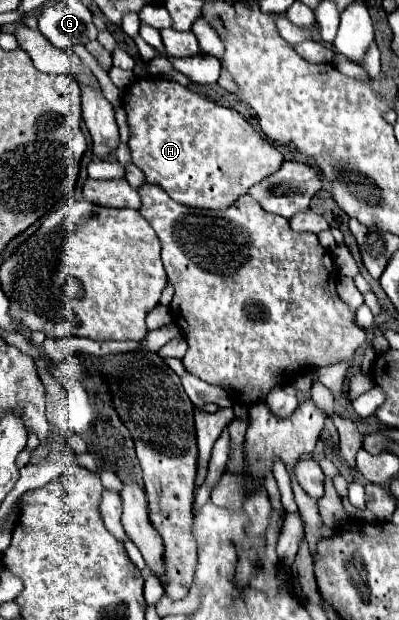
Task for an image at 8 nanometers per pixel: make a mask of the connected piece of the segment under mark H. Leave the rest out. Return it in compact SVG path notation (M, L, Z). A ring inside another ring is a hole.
M143 77L125 93L123 101L131 133L129 147L133 163L145 173L149 183L159 185L181 205L197 209L229 207L239 195L247 193L249 187L275 173L283 161L283 155L275 149L275 145L261 139L261 135L235 109L221 107L175 81Z

